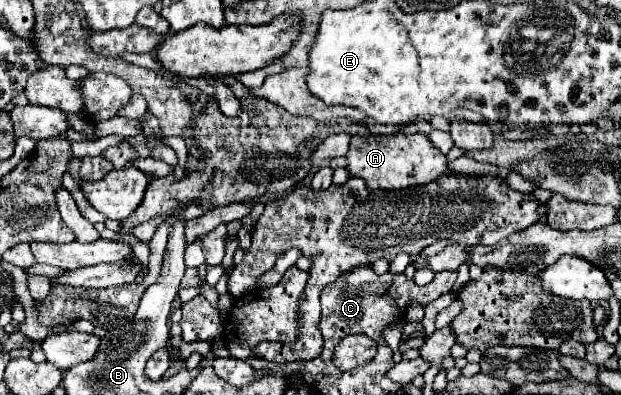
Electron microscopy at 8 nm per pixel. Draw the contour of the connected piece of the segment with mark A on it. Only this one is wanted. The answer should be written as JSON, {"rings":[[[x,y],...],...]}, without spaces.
{"rings":[[[422,133],[418,135],[387,135],[379,137],[364,138],[359,135],[352,136],[350,143],[350,151],[346,154],[347,169],[350,177],[362,177],[368,185],[370,191],[374,189],[384,189],[384,191],[398,191],[398,189],[408,189],[408,187],[416,187],[416,185],[424,185],[424,183],[432,183],[436,181],[440,175],[448,173],[448,161],[446,155],[442,155],[428,137],[424,137]]]}

